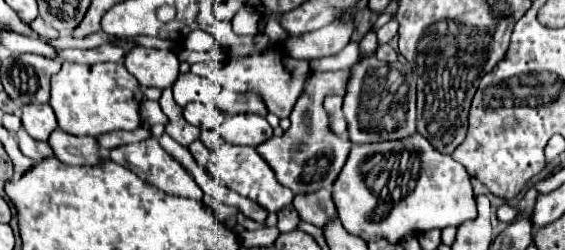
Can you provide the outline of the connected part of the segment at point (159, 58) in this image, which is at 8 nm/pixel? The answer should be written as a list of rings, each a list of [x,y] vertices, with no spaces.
[[[135,47],[125,55],[125,67],[143,87],[167,89],[179,77],[179,59],[167,49]]]

